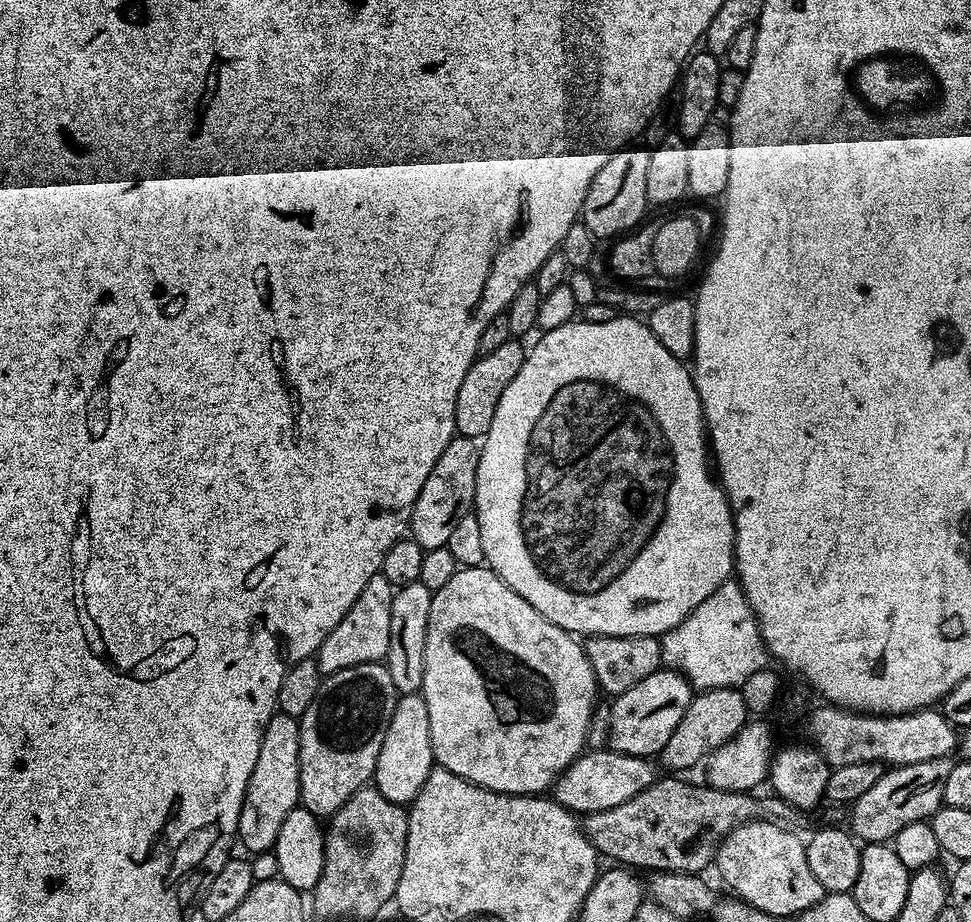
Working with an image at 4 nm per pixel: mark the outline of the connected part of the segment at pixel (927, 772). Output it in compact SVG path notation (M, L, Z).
M943 756L885 769L882 778L851 805L852 834L863 843L887 843L908 824L929 819L943 805L943 787L955 763L953 757Z

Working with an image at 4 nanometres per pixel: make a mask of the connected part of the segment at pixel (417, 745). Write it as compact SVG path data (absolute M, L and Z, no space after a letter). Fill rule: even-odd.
M404 694L394 706L390 726L386 726L386 738L382 738L382 750L378 750L378 762L374 787L390 802L401 806L411 805L412 799L422 790L422 782L434 767L430 742L430 714L426 710L423 695Z

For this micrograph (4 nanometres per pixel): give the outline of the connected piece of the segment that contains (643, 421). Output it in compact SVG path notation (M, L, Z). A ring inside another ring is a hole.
M617 314L610 322L598 322L597 324L577 318L571 324L558 326L558 330L543 333L539 338L541 340L533 348L527 349L522 362L522 370L518 370L518 374L514 374L514 382L510 382L510 386L506 386L505 392L502 393L502 402L498 402L498 410L494 410L494 422L490 422L488 435L482 440L474 511L478 518L478 526L482 526L482 550L487 567L491 568L497 576L502 577L522 598L526 598L526 602L530 602L530 606L534 606L534 610L538 610L550 622L554 622L567 632L579 634L584 638L589 636L663 637L665 632L678 627L695 608L702 606L702 602L706 602L706 598L710 598L710 594L714 594L714 590L718 590L718 586L722 586L730 579L736 562L736 531L732 521L732 507L728 505L728 496L710 467L710 441L704 423L704 411L702 402L698 398L696 384L692 381L689 365L683 360L674 358L674 354L670 354L670 350L666 350L666 346L662 346L662 342L658 342L658 338L654 338L647 323L632 314Z

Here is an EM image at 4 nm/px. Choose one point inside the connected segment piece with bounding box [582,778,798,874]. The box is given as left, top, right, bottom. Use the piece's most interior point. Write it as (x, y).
(672, 826)

